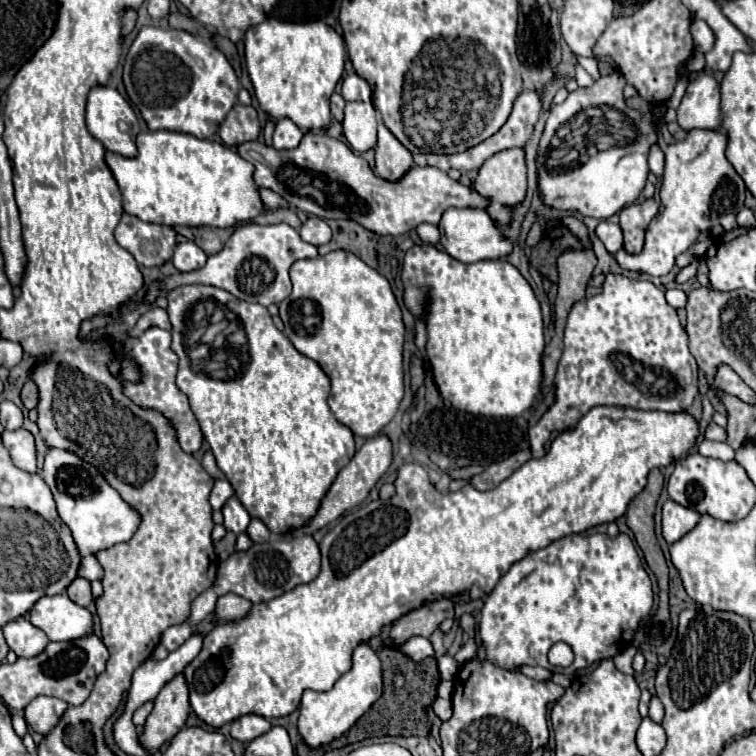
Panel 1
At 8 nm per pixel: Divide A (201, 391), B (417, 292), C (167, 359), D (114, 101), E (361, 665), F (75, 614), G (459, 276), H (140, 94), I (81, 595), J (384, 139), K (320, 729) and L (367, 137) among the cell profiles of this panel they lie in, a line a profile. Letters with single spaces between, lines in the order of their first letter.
A
B G
C
D
E K
F
H
I
J
L

